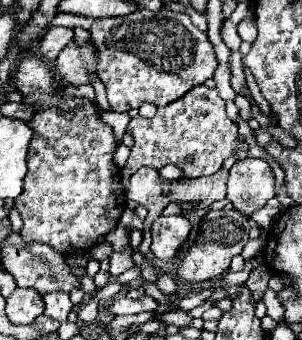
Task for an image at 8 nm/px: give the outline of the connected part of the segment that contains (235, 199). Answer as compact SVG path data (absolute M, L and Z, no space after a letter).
M243 158L233 164L227 178L227 200L245 218L261 210L275 196L271 166L259 158Z

